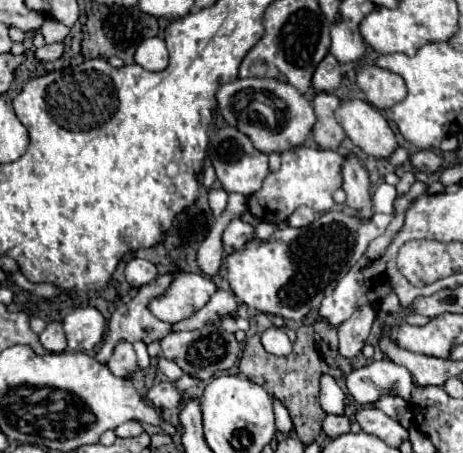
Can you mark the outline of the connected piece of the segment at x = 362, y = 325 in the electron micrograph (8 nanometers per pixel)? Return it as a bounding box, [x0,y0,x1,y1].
[339,307,375,359]

